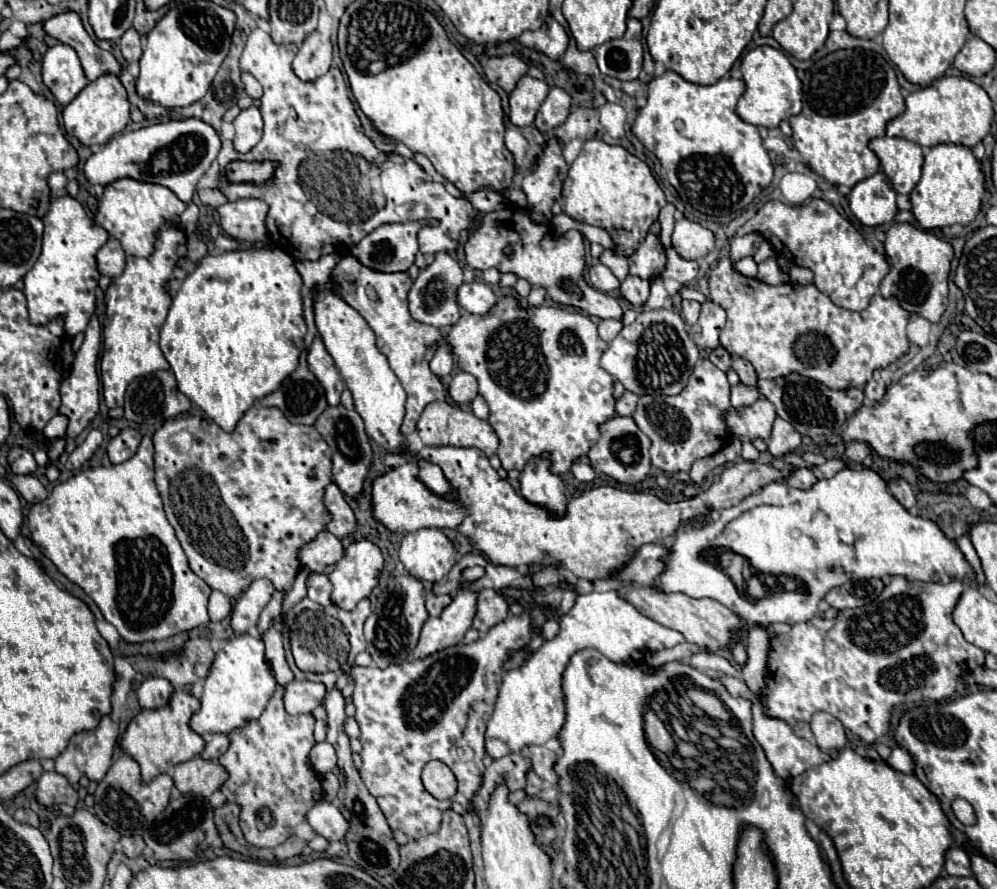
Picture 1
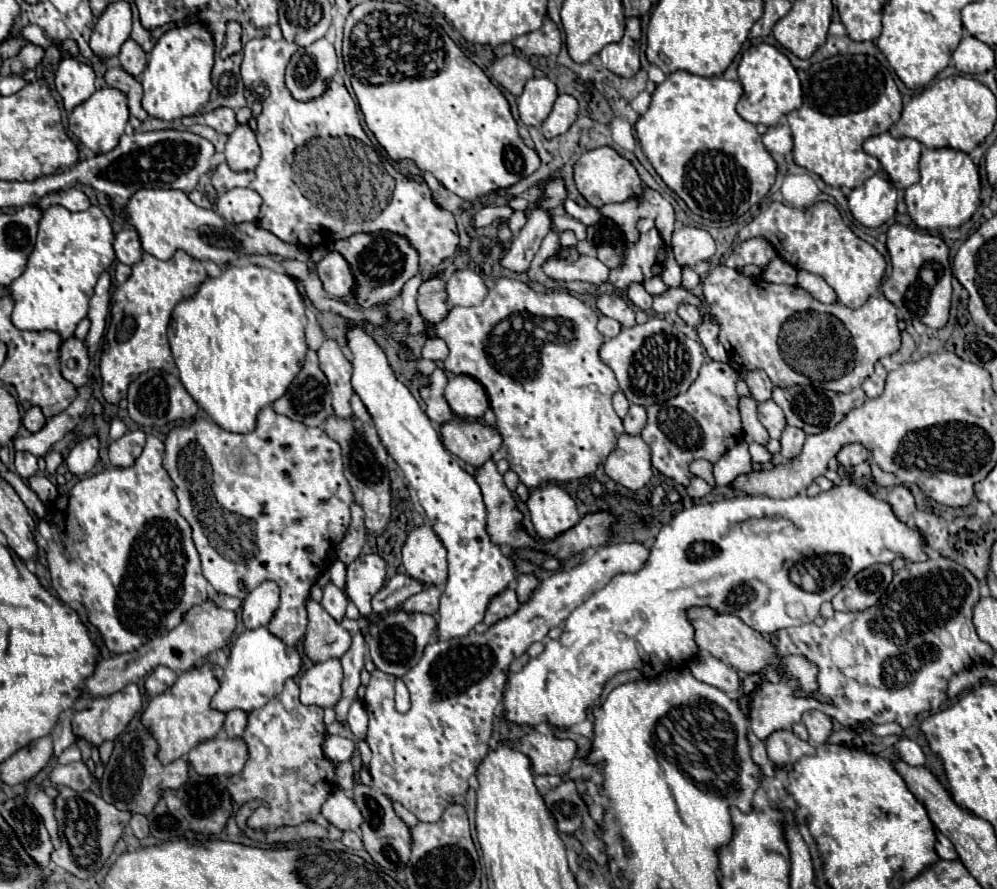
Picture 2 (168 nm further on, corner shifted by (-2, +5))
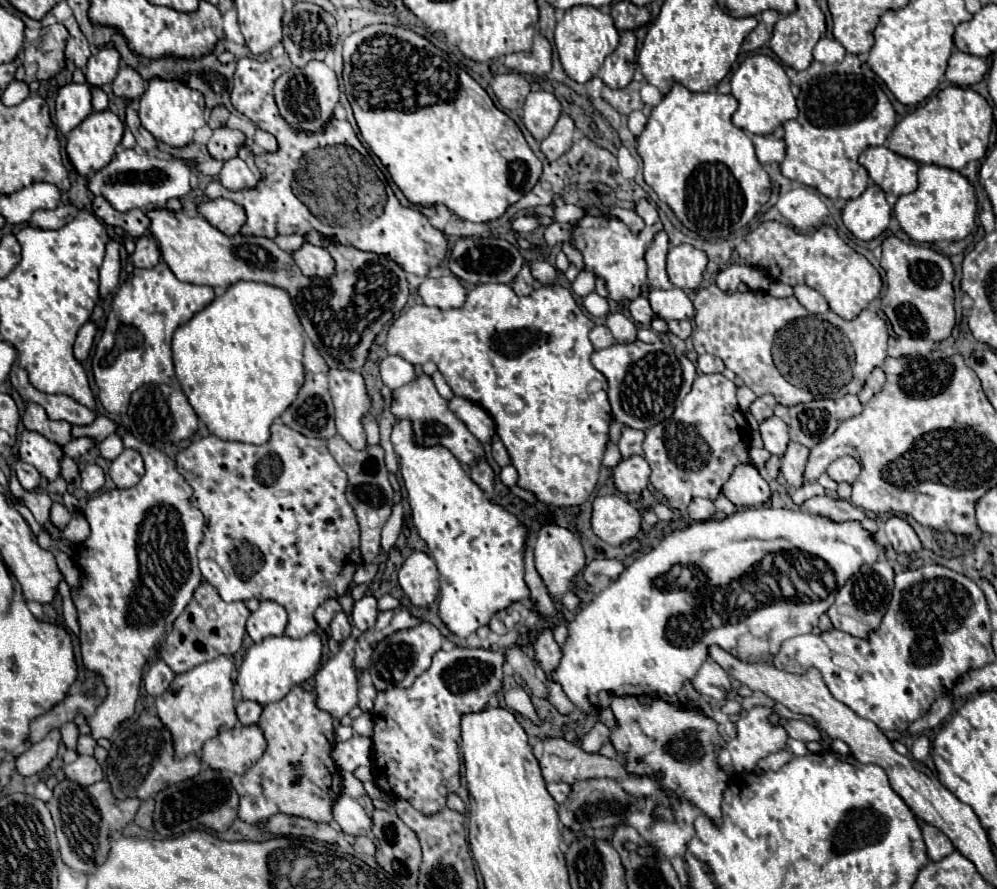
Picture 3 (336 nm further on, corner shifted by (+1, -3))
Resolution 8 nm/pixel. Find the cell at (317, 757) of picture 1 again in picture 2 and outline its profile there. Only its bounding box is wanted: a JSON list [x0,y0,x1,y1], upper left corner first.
[322,736,354,764]

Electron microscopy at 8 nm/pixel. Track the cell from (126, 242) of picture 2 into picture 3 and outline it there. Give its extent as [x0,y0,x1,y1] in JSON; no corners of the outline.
[129,236,161,268]

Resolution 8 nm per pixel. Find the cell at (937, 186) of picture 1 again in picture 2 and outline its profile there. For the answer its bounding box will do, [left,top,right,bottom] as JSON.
[906,148,980,230]

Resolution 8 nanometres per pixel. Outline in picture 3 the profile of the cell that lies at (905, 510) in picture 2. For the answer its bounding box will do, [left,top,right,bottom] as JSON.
[885,514,921,554]

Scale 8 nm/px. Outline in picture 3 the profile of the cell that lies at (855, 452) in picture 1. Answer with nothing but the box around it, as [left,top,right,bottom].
[827,456,861,484]

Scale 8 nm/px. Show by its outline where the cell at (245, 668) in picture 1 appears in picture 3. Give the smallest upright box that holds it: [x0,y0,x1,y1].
[237,632,323,704]

